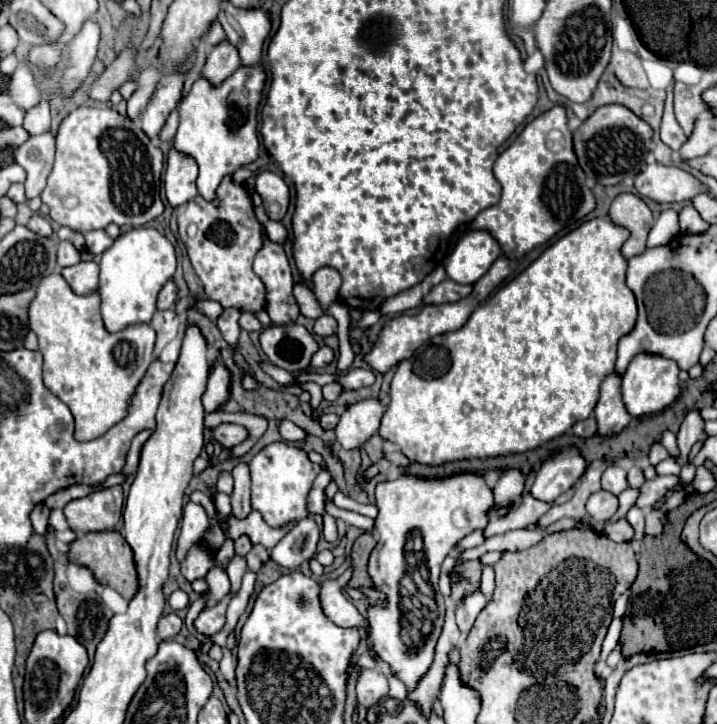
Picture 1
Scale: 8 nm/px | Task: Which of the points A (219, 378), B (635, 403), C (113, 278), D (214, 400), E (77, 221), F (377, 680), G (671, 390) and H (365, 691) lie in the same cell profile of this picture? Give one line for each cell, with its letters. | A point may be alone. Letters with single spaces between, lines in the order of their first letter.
A D
B G
C
E
F H

